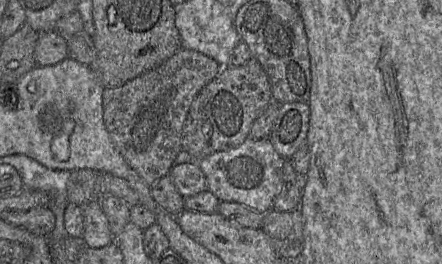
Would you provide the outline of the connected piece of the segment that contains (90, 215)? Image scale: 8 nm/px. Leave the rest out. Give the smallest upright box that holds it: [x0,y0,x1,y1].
[82,200,114,248]

